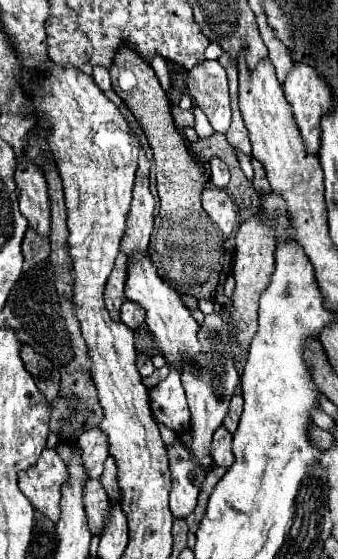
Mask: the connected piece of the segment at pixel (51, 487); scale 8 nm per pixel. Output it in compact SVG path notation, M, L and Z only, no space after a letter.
M45 448L37 464L19 474L19 490L53 524L59 520L61 486L65 482L69 482L65 462L53 448Z

